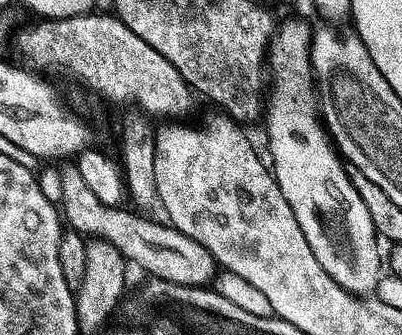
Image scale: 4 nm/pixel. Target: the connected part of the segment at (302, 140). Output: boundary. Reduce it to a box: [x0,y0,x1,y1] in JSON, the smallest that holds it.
[268,19,384,297]

